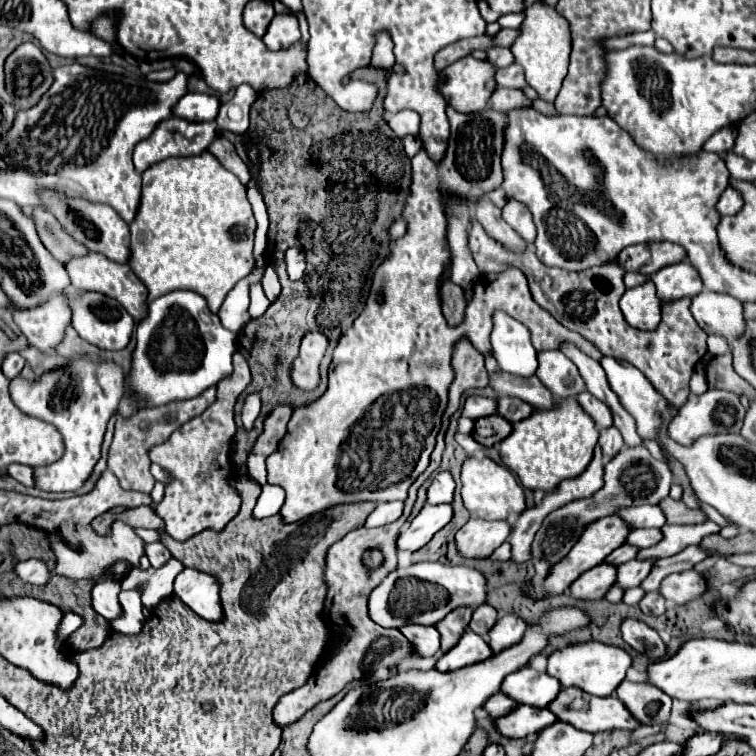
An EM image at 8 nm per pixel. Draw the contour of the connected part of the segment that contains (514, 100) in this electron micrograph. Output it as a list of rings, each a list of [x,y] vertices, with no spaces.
[[[497,87],[489,99],[491,109],[495,111],[509,111],[513,107],[523,107],[523,105],[531,105],[531,101],[519,91],[519,89],[505,89],[505,87]]]

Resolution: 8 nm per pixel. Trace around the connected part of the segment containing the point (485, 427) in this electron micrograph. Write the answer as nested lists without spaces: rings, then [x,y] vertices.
[[[491,415],[491,417],[483,417],[475,421],[475,429],[473,433],[477,437],[489,437],[493,443],[505,439],[511,433],[511,423],[505,421],[499,415]]]

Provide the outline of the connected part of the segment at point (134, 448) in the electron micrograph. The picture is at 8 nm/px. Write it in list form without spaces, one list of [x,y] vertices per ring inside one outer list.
[[[209,387],[209,391],[203,391],[203,395],[197,395],[195,399],[185,399],[185,401],[177,401],[177,403],[169,403],[157,409],[141,409],[131,417],[123,417],[119,411],[117,415],[117,425],[115,425],[115,439],[111,443],[111,451],[109,451],[109,469],[115,473],[115,477],[119,479],[123,489],[133,489],[133,491],[141,491],[141,493],[151,493],[155,477],[149,473],[149,449],[153,445],[159,445],[163,441],[167,441],[171,437],[171,433],[175,429],[179,429],[185,421],[201,415],[211,401],[215,401],[215,387]]]

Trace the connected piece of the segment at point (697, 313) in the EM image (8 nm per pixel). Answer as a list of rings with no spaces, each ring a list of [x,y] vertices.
[[[701,291],[691,299],[691,313],[701,329],[707,333],[719,333],[727,337],[727,341],[741,335],[745,329],[743,307],[739,299],[731,299],[731,295]]]

